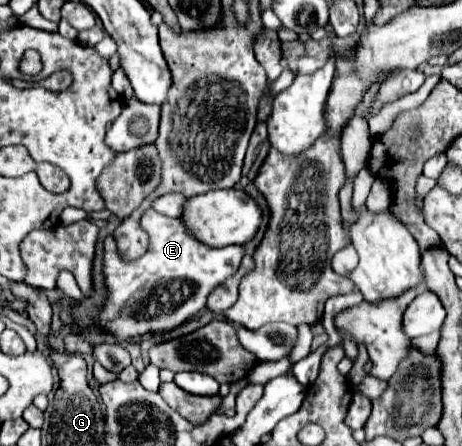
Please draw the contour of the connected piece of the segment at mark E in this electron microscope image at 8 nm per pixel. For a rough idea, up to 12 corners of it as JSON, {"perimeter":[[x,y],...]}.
{"perimeter":[[142,214],[148,252],[104,238],[98,330],[174,328],[236,272],[242,246],[208,248],[180,218]]}

